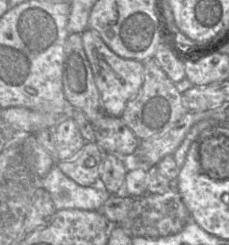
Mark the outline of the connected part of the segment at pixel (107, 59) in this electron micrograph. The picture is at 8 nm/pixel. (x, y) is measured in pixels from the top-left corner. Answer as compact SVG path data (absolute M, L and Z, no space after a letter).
M91 29L83 31L80 36L100 93L102 111L110 116L120 118L128 101L138 93L142 86L144 79L143 63L118 56Z

